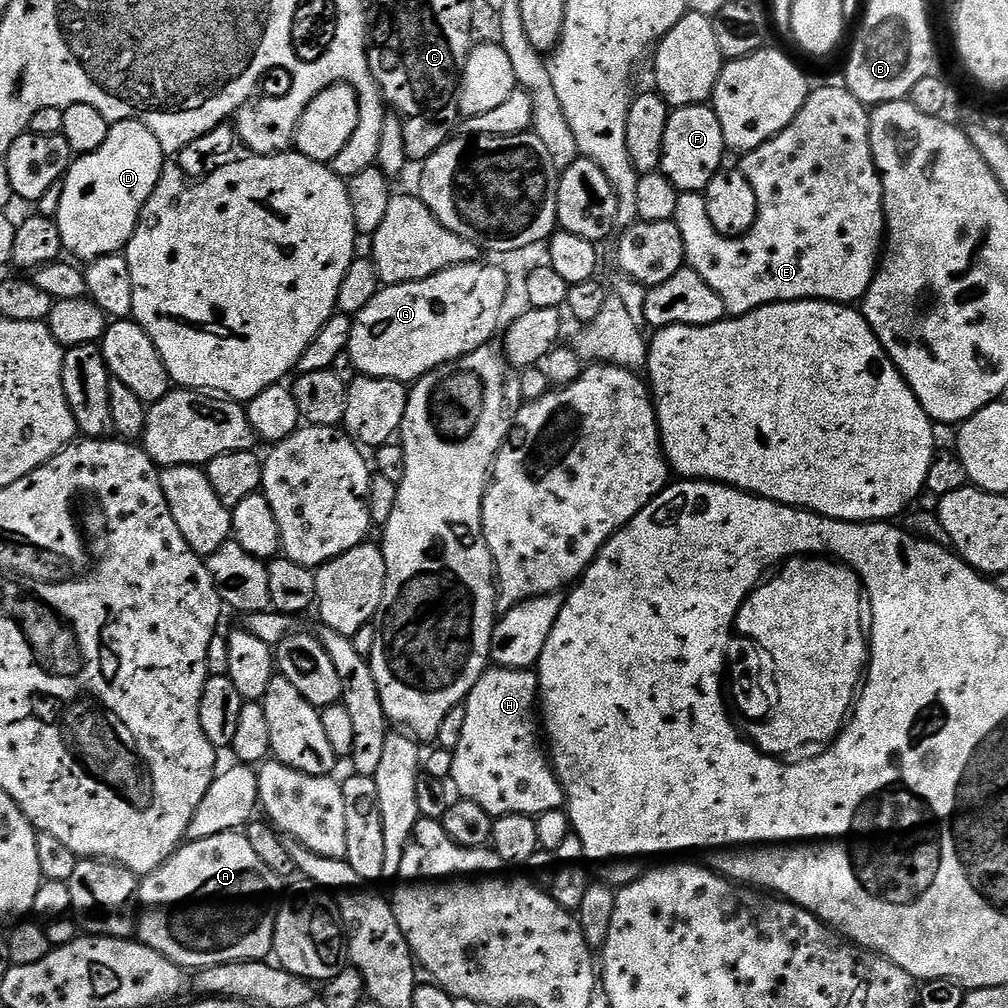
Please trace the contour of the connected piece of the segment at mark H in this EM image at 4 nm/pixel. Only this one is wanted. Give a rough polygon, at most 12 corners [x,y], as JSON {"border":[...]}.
{"border":[[492,666],[463,703],[450,784],[493,818],[565,807],[540,677]]}

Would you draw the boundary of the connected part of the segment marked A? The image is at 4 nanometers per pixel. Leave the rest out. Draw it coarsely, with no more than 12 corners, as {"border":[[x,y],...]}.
{"border":[[239,831],[139,881],[139,939],[184,970],[272,952],[277,872]]}

